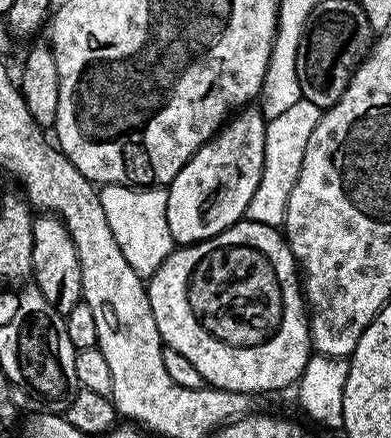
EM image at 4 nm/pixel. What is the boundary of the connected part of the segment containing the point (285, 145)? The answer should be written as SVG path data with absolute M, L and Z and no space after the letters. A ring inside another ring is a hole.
M302 98L295 102L279 118L266 123L265 125L265 145L263 146L263 174L259 178L259 186L255 186L255 194L247 206L245 216L250 220L266 224L272 228L280 229L285 223L287 214L287 202L291 198L291 190L299 178L299 170L303 166L303 154L305 153L304 143L297 142L293 148L293 136L297 132L297 124L312 126L319 122L322 114L322 108L315 106L315 102L307 102ZM285 135L281 144L277 141L277 136Z

